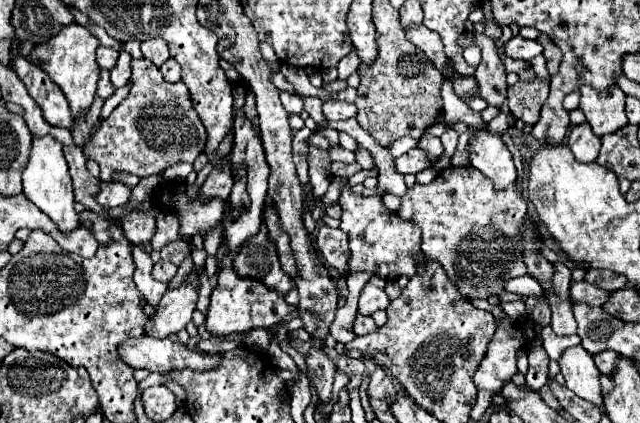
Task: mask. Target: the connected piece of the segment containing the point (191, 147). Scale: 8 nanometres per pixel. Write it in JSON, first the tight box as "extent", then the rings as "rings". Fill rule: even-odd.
{"extent":[84,59,206,181],"rings":[[[134,59],[132,61],[132,89],[128,97],[110,113],[108,119],[100,121],[100,127],[84,145],[84,157],[94,159],[100,165],[100,179],[112,181],[114,171],[132,173],[138,177],[146,177],[152,173],[164,171],[164,159],[180,159],[186,163],[194,163],[194,159],[204,151],[206,145],[206,129],[192,107],[192,97],[188,87],[178,83],[166,83],[158,67],[148,59]]]}

